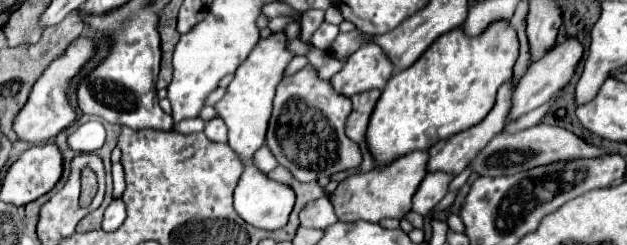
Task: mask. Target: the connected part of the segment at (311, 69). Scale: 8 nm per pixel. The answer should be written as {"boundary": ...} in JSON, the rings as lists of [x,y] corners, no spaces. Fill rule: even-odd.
{"boundary":[[[307,64],[297,74],[279,82],[265,144],[277,162],[289,168],[289,172],[293,172],[293,176],[301,182],[355,168],[361,164],[361,152],[359,146],[345,136],[345,120],[349,112],[351,100],[337,94],[331,82],[321,80],[315,66]]]}

